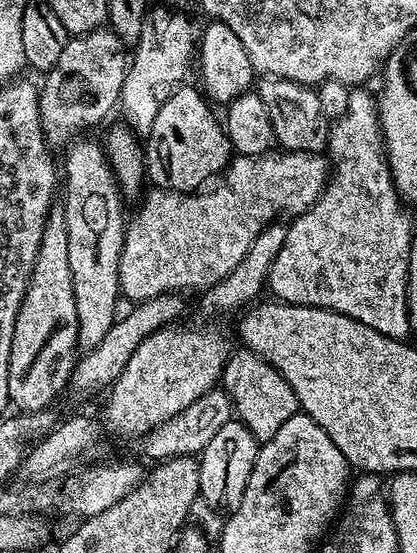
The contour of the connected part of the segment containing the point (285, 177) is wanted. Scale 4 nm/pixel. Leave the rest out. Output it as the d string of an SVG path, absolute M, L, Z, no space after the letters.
M268 151L257 157L232 156L218 180L202 191L172 193L148 188L138 202L139 210L132 217L130 214L125 225L123 254L119 260L122 296L126 300L128 297L131 303L138 303L160 297L163 293L179 295L184 292L182 289L211 289L221 279L225 279L225 275L229 275L229 271L233 271L241 259L245 259L249 247L257 235L265 231L265 227L276 224L280 219L294 219L313 208L328 180L329 161L326 156L318 153Z

